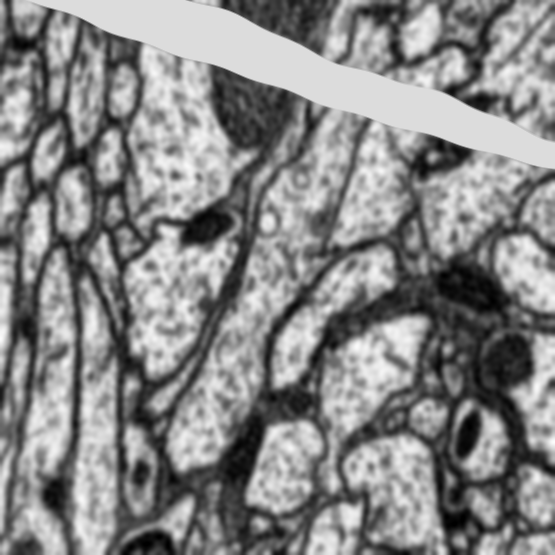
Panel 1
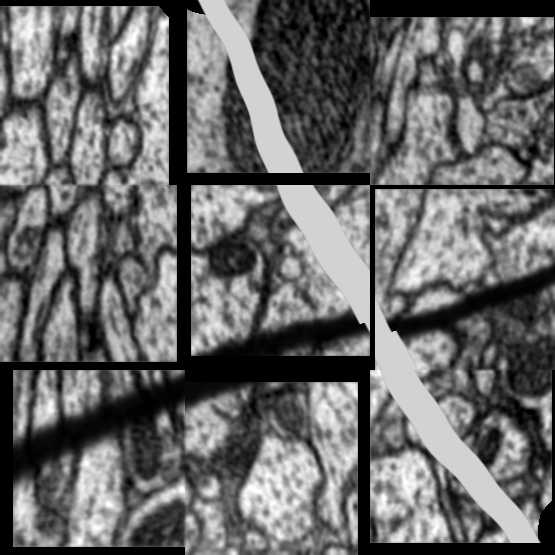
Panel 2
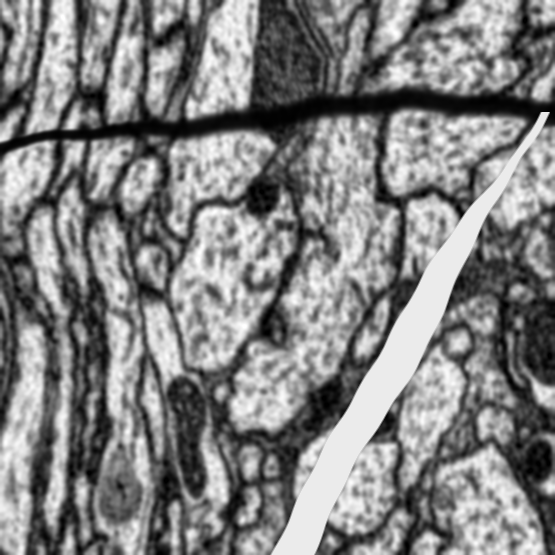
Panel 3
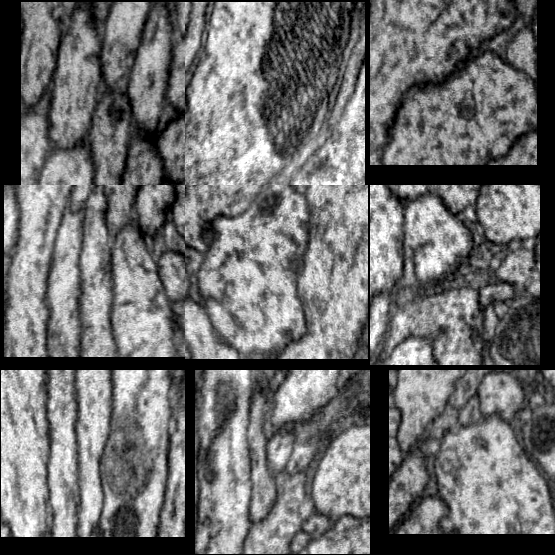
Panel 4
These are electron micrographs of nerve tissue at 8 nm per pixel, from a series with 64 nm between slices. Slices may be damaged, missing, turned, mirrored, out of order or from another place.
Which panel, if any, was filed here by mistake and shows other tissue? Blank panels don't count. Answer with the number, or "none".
none

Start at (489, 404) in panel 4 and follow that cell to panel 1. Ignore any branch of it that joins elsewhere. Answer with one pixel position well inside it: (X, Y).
(430, 417)

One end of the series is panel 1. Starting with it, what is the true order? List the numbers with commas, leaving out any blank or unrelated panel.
1, 2, 3, 4

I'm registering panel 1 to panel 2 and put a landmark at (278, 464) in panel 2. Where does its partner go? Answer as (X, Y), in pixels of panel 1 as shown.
(279, 446)

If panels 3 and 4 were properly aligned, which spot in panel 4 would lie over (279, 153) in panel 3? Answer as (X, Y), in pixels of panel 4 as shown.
(286, 169)

